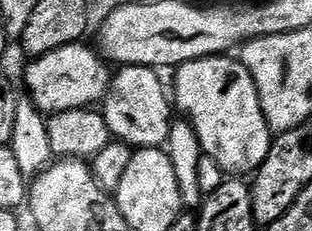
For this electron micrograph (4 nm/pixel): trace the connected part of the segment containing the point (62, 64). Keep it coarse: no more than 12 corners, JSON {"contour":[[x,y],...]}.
{"contour":[[92,46],[34,58],[25,71],[32,106],[92,108],[111,67]]}

